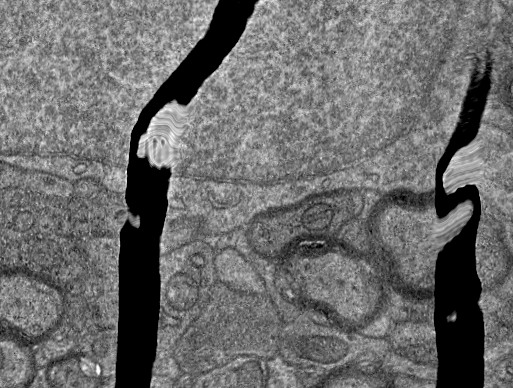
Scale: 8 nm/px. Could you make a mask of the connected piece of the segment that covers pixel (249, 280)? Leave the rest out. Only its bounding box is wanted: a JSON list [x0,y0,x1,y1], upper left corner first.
[215,249,267,295]

